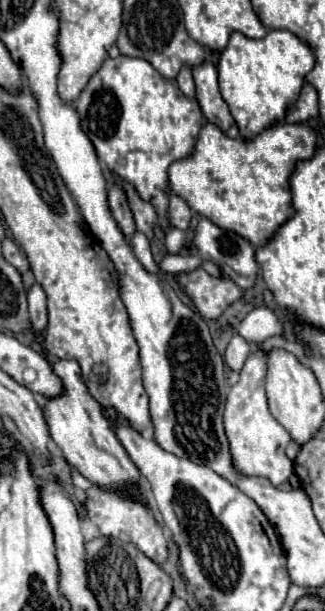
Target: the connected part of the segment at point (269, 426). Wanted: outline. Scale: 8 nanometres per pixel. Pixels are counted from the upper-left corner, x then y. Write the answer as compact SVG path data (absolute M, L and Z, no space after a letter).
M255 349L247 357L241 369L239 383L233 385L231 393L227 395L223 423L231 445L231 457L233 457L235 469L249 477L251 475L267 477L275 487L279 487L285 481L289 481L289 477L293 475L293 461L287 459L285 455L285 447L289 445L291 437L273 419L267 405L267 397L263 389L263 377L267 373L267 357L269 357L269 351L263 351L263 349Z

